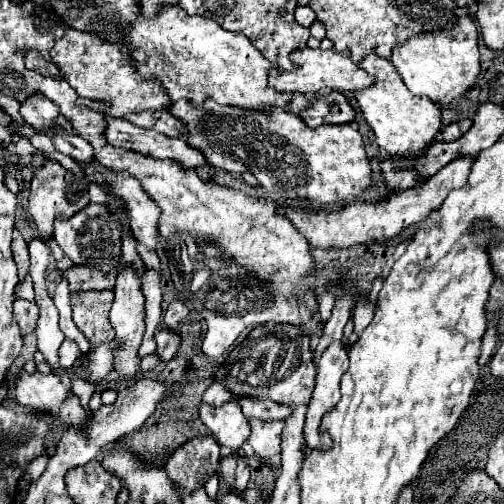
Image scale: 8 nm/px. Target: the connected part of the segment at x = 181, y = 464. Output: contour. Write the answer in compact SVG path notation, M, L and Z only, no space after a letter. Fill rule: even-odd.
M195 437L181 445L165 463L165 473L181 495L203 487L219 467L219 443L213 437Z

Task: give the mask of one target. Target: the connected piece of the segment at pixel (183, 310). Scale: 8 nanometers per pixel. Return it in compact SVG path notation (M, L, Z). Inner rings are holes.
M173 299L173 301L169 303L169 309L165 311L165 325L171 327L171 329L175 329L185 315L187 315L187 307L185 307L181 301Z

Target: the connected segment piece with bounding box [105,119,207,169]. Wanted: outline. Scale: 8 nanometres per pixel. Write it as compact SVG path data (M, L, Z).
M105 119L105 139L113 147L129 147L141 155L153 155L155 159L173 159L183 167L199 167L205 161L203 153L183 139L173 139L161 135L159 131L149 131L135 127L125 119Z

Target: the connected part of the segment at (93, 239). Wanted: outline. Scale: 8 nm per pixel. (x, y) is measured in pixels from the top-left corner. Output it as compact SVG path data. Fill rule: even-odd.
M87 205L79 213L75 213L71 219L57 219L55 223L55 241L65 251L65 255L73 261L73 265L87 265L97 267L103 273L117 271L121 263L121 231L117 231L117 225L113 223L111 213L103 205Z

